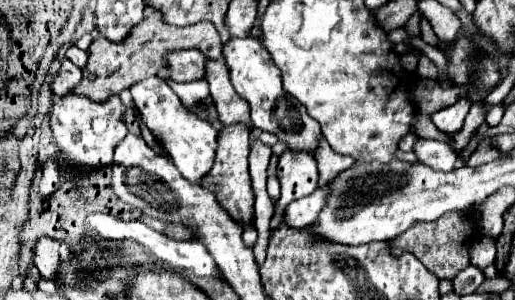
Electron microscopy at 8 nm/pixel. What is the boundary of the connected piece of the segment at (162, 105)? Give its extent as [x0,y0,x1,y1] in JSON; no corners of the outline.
[130,77,218,185]

